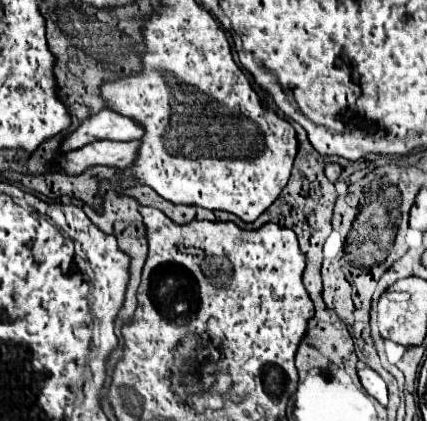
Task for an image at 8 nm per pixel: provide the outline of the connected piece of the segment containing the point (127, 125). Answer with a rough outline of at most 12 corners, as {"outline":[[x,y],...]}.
{"outline":[[111,110],[87,116],[59,152],[95,140],[137,140],[143,132]]}

